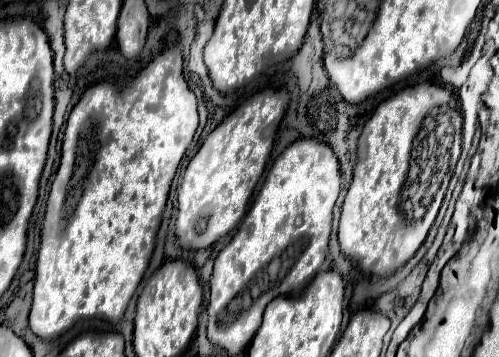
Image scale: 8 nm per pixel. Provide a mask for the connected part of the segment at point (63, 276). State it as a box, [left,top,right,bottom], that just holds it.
[30,45,198,339]

